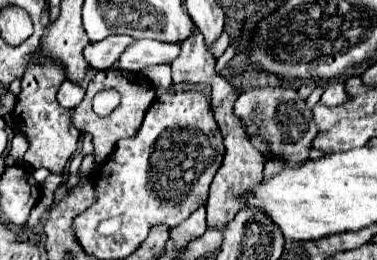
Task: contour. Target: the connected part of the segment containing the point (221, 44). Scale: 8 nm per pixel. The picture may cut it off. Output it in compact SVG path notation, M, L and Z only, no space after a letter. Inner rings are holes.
M222 33L222 37L220 37L214 45L206 45L206 49L208 49L216 59L218 59L218 57L226 51L228 43L230 43L230 35L228 35L228 33Z

